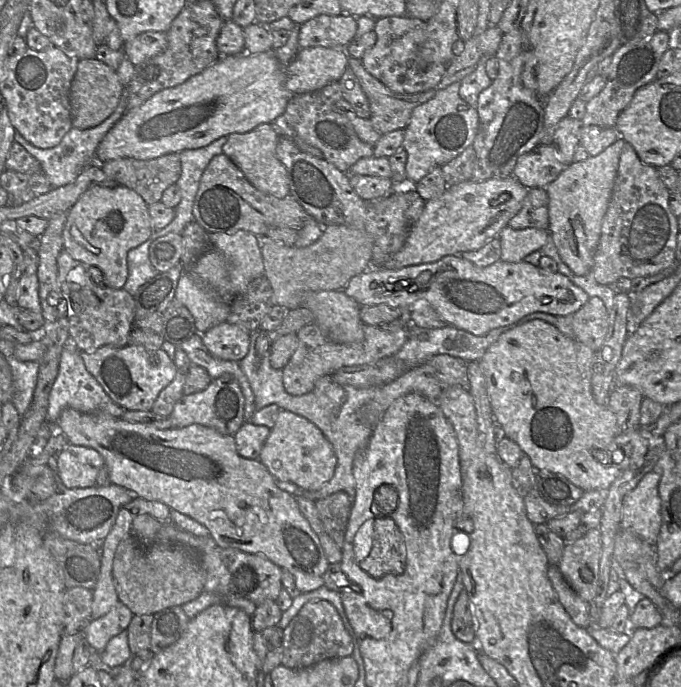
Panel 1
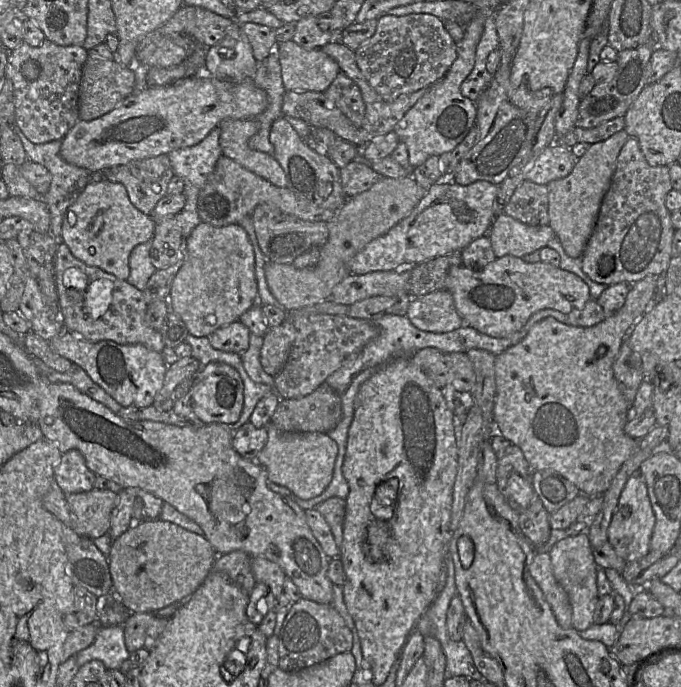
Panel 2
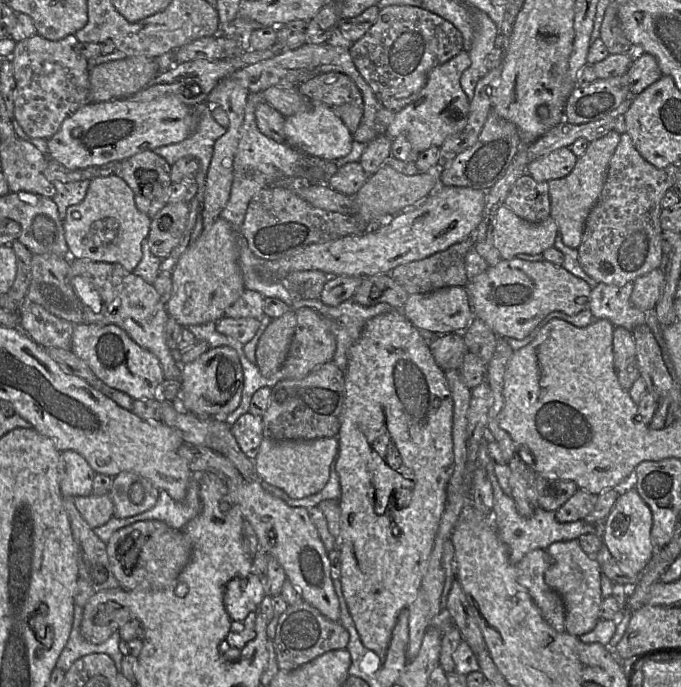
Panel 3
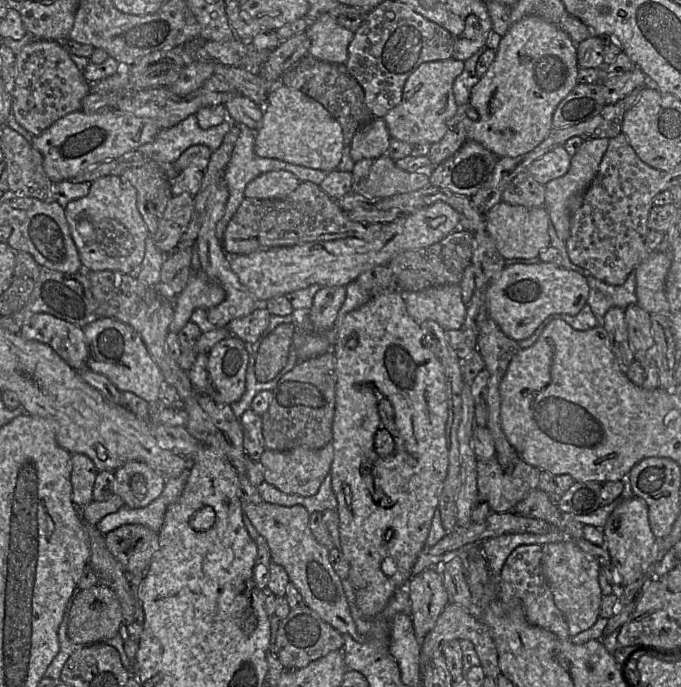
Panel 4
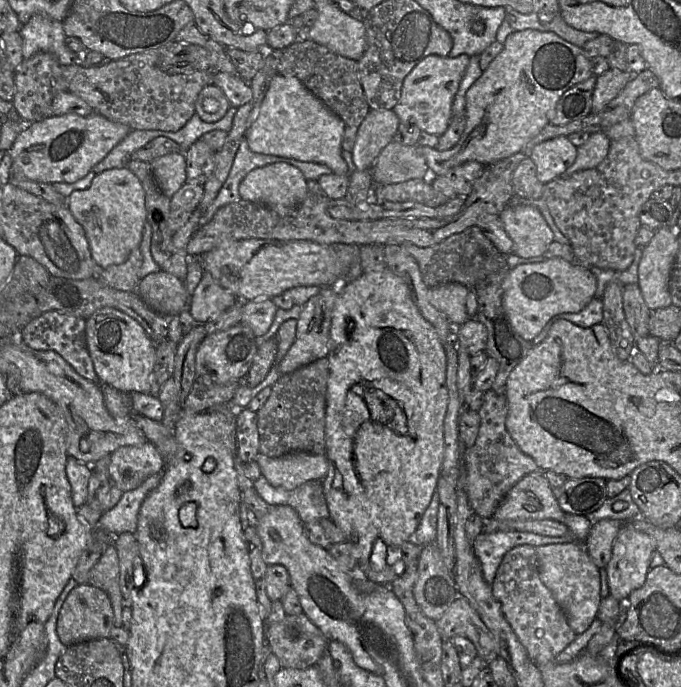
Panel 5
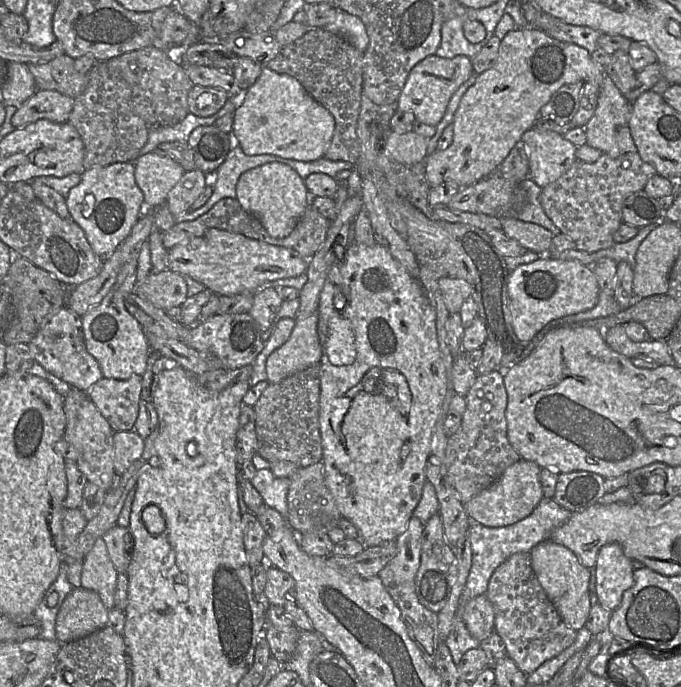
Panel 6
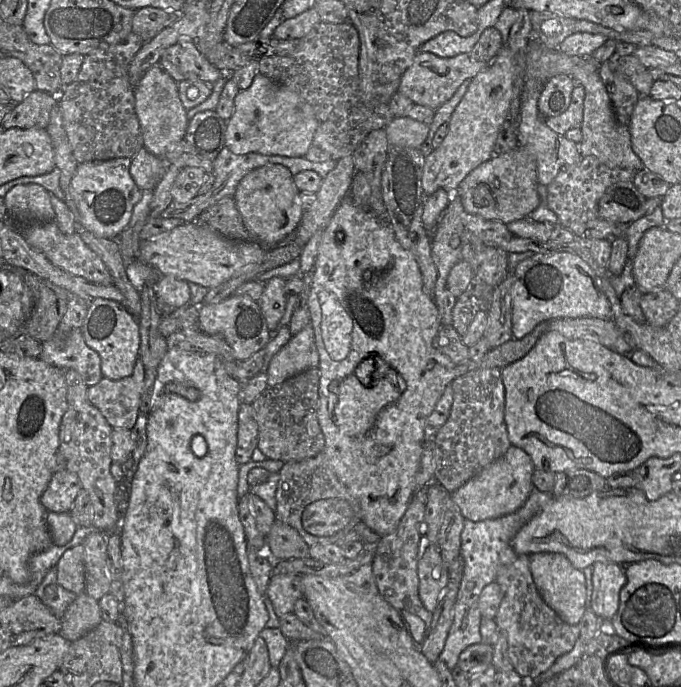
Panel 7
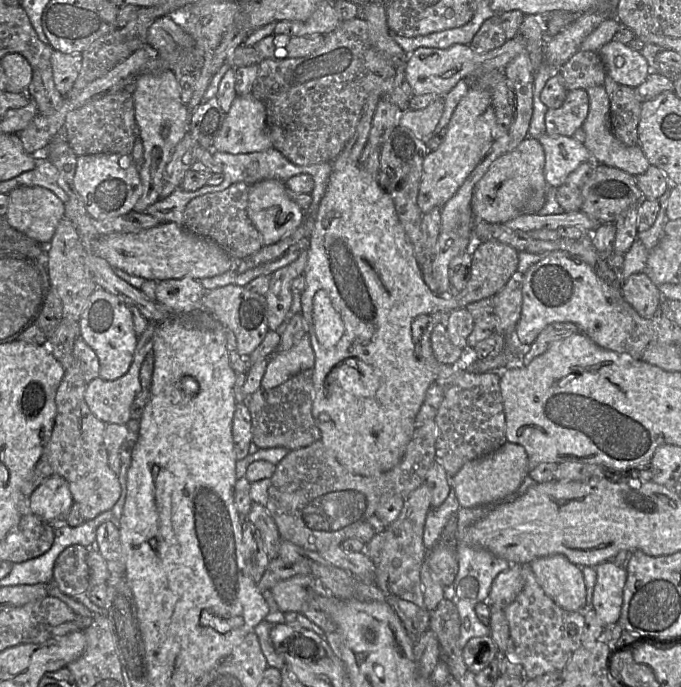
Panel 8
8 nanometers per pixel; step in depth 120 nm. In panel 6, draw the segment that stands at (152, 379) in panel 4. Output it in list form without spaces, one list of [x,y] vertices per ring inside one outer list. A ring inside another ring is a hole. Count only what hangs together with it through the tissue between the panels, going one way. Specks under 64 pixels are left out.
[[[138,259],[127,261],[120,269],[117,281],[102,301],[82,316],[86,350],[98,362],[104,378],[127,380],[132,375],[143,376],[151,351],[140,323],[126,310],[125,298],[136,289]]]

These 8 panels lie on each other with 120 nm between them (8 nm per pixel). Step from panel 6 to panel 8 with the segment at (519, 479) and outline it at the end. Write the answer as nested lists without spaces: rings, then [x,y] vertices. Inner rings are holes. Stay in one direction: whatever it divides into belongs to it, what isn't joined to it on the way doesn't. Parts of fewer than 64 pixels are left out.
[[[505,442],[491,454],[465,463],[459,472],[450,479],[460,507],[473,508],[493,504],[514,493],[529,476],[528,458],[523,446]]]

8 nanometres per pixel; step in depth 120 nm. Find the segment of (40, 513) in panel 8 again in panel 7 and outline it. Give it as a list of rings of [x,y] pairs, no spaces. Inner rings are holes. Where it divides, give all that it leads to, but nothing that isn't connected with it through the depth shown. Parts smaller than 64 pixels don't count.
[[[64,469],[53,474],[40,502],[47,512],[69,513],[81,490],[78,476]]]

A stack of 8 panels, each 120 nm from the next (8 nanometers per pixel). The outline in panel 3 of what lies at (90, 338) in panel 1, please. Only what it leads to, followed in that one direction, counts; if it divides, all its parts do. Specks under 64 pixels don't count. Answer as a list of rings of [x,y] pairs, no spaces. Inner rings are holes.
[[[71,255],[71,258],[68,257],[68,260],[70,264],[69,279],[71,284],[73,277],[82,277],[88,281],[93,288],[91,292],[85,292],[82,294],[84,316],[84,322],[82,324],[114,324],[120,327],[136,344],[147,349],[158,358],[165,380],[181,382],[182,365],[179,365],[179,363],[174,360],[171,350],[165,340],[165,326],[169,315],[167,313],[166,305],[161,301],[161,298],[156,292],[154,286],[146,283],[142,278],[135,276],[132,272],[128,272],[120,264],[109,264],[77,259],[73,255]]]

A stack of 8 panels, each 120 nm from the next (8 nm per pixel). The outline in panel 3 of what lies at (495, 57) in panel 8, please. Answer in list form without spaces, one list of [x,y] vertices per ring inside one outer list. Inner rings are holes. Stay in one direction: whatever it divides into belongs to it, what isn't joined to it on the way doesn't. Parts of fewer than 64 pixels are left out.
[[[462,49],[449,61],[434,67],[428,73],[426,84],[420,90],[416,98],[395,113],[392,122],[387,127],[385,135],[391,139],[404,136],[411,144],[413,150],[419,154],[431,146],[440,147],[446,138],[461,132],[468,121],[470,101],[460,86],[460,77],[469,66],[470,58],[468,52]]]

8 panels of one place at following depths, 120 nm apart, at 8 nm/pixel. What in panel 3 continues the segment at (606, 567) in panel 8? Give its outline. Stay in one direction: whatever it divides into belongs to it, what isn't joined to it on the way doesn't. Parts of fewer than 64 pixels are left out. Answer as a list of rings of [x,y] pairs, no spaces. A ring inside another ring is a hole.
[[[619,488],[619,493],[617,501],[603,522],[602,541],[624,572],[637,575],[646,568],[656,549],[650,537],[652,513],[635,488]]]

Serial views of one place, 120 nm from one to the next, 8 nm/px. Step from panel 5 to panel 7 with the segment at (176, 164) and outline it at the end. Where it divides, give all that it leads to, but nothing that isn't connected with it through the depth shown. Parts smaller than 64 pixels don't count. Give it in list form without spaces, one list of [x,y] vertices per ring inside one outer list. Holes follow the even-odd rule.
[[[142,147],[131,159],[130,175],[140,190],[154,190],[165,175],[168,164]]]

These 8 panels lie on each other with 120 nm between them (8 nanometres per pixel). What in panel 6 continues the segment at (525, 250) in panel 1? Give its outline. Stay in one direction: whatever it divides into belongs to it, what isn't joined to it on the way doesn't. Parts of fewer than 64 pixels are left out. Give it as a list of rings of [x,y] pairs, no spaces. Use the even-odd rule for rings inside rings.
[[[514,217],[500,219],[504,232],[528,251],[536,252],[539,255],[549,253],[554,237],[550,230],[539,224],[525,222]]]

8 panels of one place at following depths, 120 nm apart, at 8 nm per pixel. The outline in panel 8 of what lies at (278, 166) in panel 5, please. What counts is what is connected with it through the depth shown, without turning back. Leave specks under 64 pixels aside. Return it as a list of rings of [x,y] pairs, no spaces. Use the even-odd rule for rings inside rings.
[[[266,179],[250,185],[247,214],[259,232],[263,246],[278,242],[299,227],[304,211],[286,192],[286,183]]]

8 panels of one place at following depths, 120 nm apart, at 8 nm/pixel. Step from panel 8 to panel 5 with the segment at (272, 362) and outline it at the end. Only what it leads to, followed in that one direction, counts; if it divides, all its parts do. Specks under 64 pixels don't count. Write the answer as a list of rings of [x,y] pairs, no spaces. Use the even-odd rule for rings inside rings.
[[[338,285],[325,286],[303,306],[303,310],[297,319],[295,341],[278,364],[278,371],[281,375],[291,373],[296,369],[328,356],[331,318],[337,295]]]

